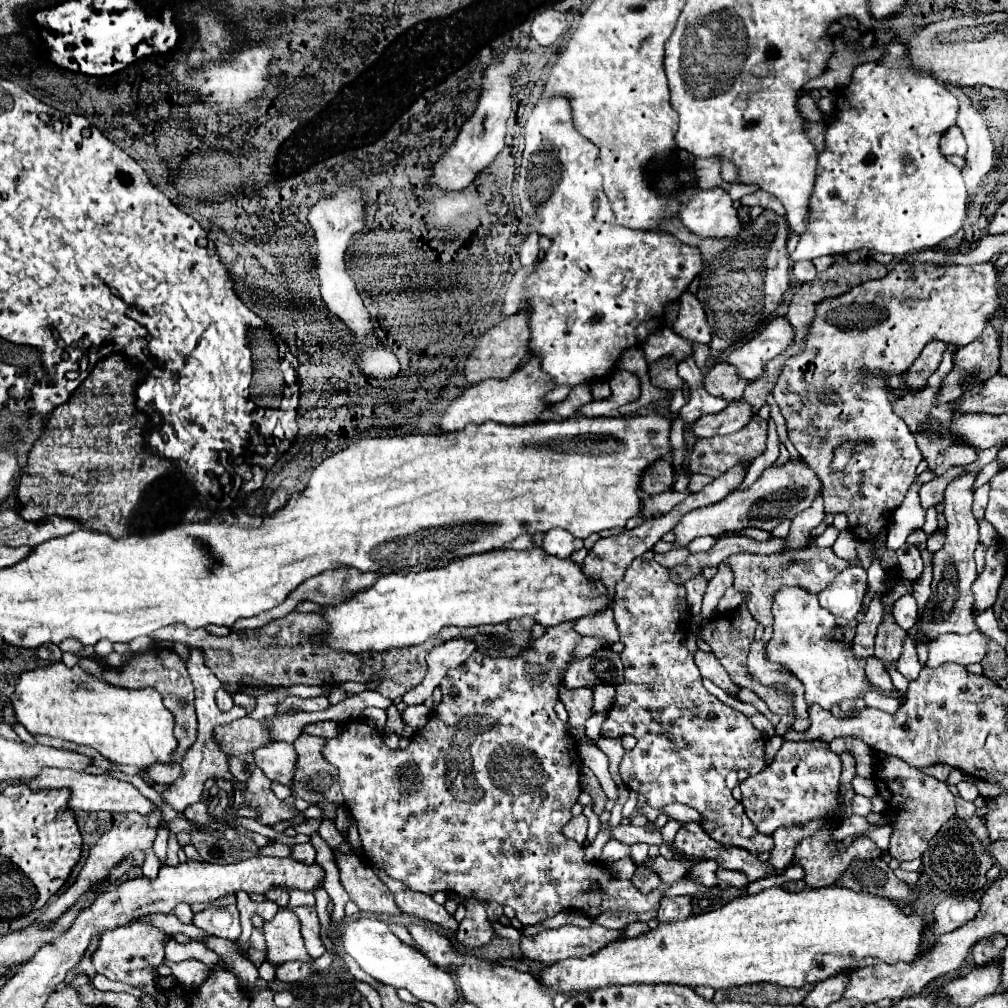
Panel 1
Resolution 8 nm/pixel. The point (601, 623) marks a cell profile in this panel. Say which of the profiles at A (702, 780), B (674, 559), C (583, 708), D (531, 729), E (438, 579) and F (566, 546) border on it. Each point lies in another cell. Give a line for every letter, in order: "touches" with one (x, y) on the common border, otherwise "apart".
A: touches (615, 623)
B: apart
C: apart
D: touches (575, 630)
E: touches (593, 614)
F: apart

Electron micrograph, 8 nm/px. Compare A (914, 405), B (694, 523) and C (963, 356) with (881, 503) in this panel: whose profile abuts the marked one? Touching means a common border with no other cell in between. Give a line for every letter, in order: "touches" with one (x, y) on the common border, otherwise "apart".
A: touches (907, 427)
B: touches (815, 473)
C: touches (976, 337)

